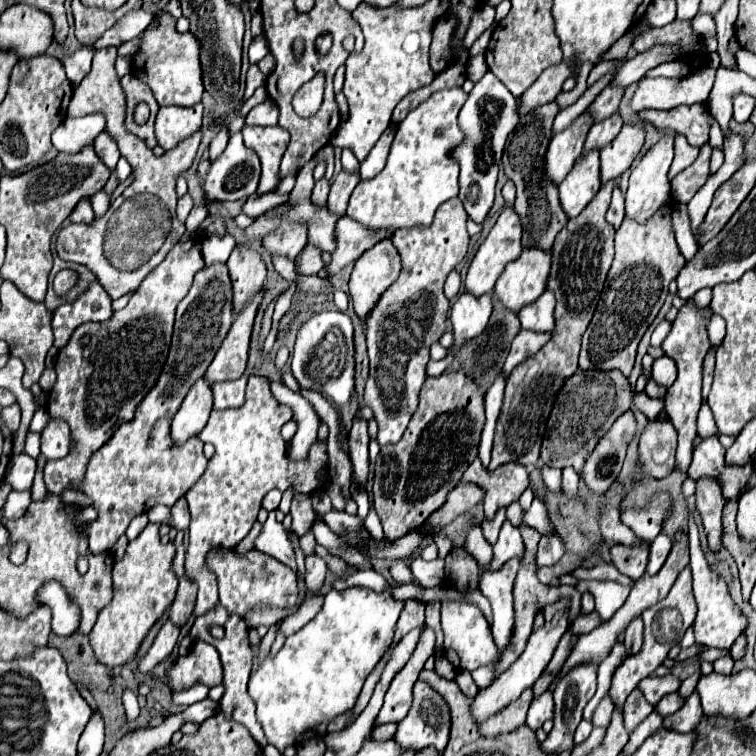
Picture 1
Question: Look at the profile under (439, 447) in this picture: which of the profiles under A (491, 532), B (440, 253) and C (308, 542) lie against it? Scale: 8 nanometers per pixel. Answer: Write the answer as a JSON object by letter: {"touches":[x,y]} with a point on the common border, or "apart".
{"A":"apart","B":{"touches":[411,416]},"C":"apart"}

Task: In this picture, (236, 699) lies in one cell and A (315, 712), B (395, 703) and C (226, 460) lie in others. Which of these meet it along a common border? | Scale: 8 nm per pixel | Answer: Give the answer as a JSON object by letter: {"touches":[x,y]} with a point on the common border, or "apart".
{"A":{"touches":[255,707]},"B":"apart","C":{"touches":[205,612]}}

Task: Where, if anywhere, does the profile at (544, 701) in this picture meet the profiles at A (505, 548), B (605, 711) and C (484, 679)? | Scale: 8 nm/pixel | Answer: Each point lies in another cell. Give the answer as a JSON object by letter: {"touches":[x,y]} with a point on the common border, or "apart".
{"A":"apart","B":"apart","C":"apart"}

